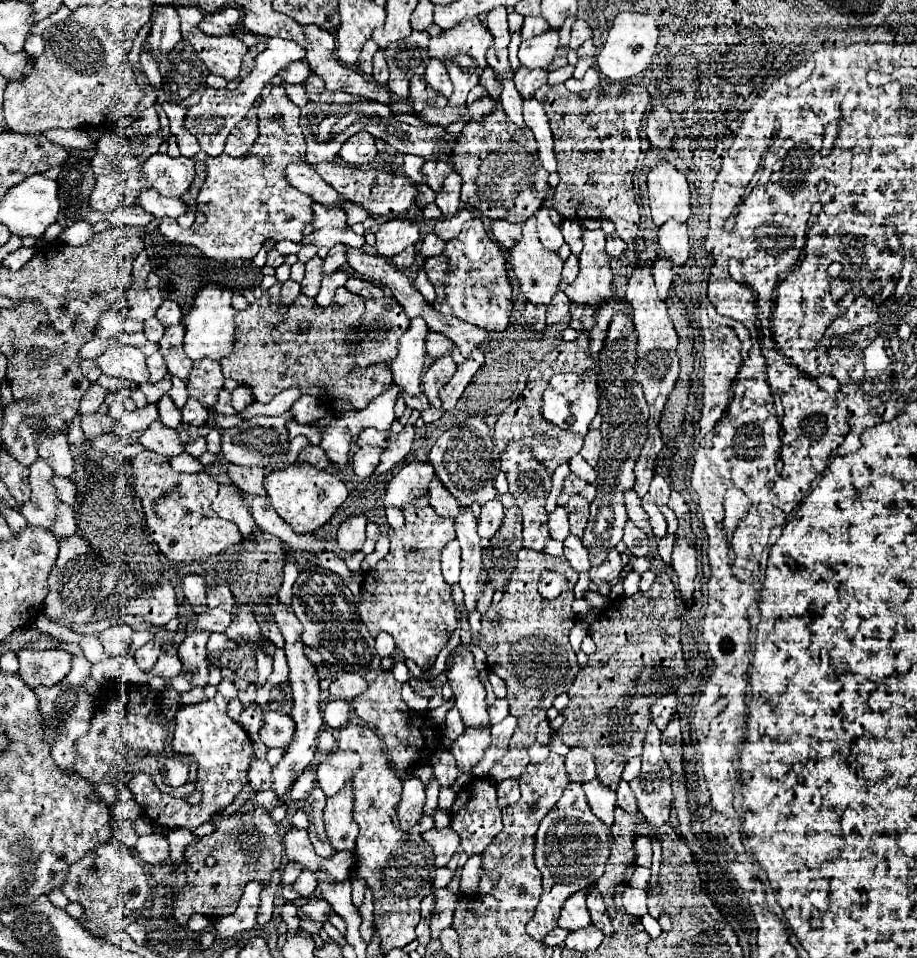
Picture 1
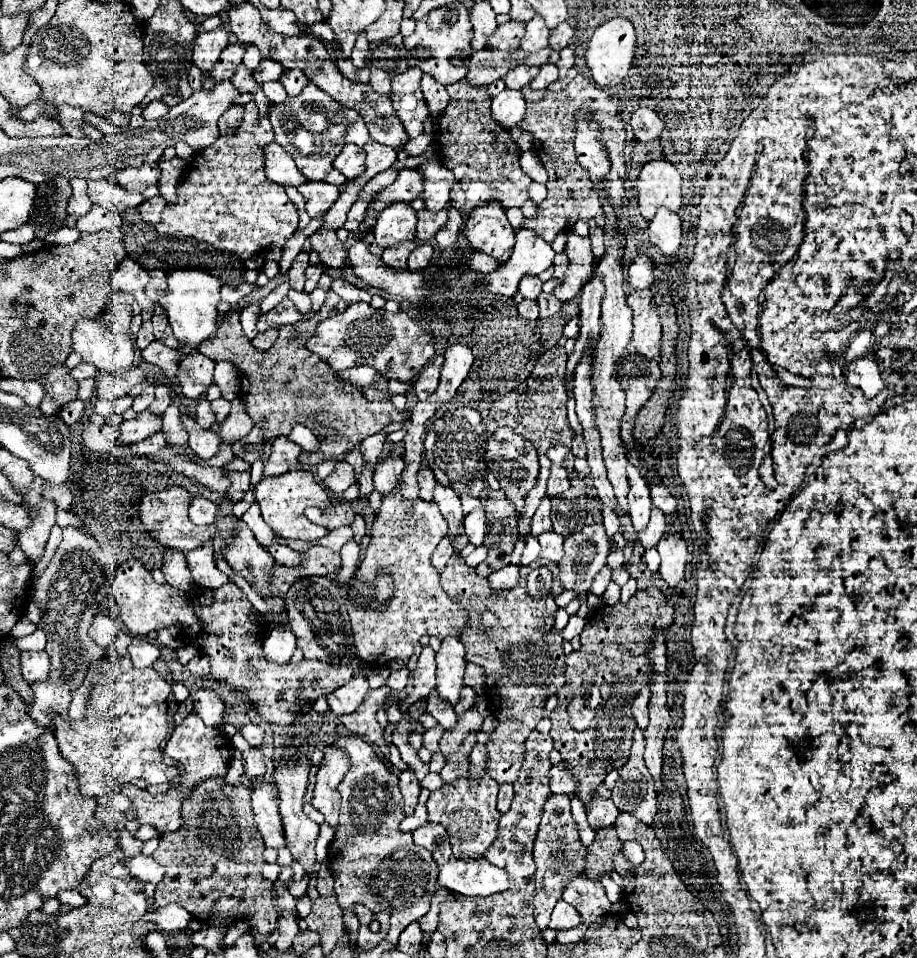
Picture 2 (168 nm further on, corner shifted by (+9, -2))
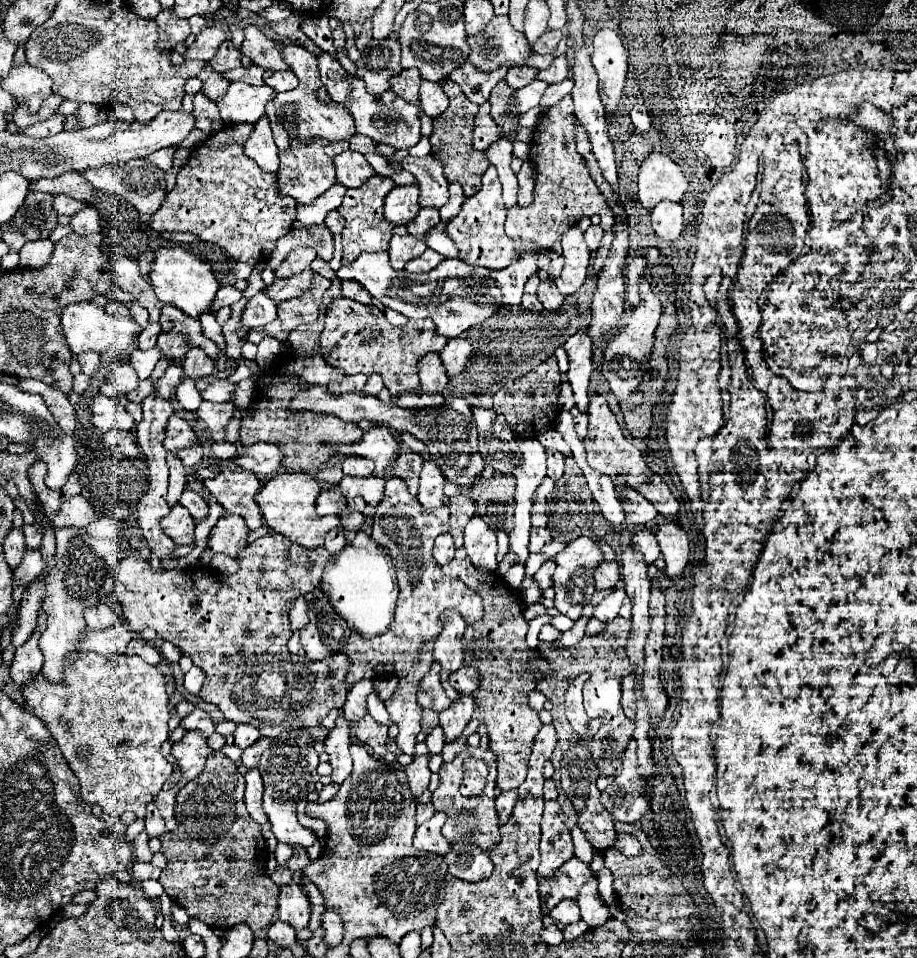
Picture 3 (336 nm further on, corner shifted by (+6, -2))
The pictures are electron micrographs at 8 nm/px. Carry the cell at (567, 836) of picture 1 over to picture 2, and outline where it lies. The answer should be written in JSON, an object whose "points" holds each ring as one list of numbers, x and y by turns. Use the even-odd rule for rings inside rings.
{"points":[[551,795,543,807,543,817,537,831,535,847,533,847,533,859,537,865,535,871,535,923,539,929,547,929,549,915,553,911,553,905,561,899,561,893,573,877,583,875,585,863,587,863,587,847,581,845,581,839,577,837,577,823,573,821,571,809,569,809,569,797,565,795]]}

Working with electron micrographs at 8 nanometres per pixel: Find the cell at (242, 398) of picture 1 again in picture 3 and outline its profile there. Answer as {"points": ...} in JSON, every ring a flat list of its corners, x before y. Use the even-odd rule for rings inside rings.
{"points":[[202,401,200,407,194,411,194,415,208,425,212,439,216,443,220,443,220,441,224,441,224,429,234,415,234,403,220,403,218,405,218,403]]}

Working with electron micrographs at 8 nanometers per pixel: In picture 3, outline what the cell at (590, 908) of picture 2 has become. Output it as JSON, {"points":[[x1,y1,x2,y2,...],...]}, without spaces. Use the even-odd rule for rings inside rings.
{"points":[[572,857,572,861,566,861,560,869,556,869,556,877,552,877,550,881,540,881,542,905,548,905,550,911,564,897,576,899,578,889,592,877,594,873,590,871,590,867]]}

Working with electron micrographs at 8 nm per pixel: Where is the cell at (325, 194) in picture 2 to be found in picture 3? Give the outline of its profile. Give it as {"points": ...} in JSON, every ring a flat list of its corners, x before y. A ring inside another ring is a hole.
{"points":[[290,141,290,149,280,151,278,193,294,197,298,203,312,203,336,183,334,157,346,149,348,141]]}

